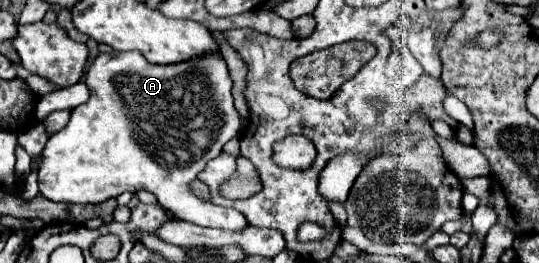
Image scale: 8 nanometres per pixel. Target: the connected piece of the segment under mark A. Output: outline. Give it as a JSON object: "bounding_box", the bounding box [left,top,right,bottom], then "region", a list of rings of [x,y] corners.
{"bounding_box":[38,52,248,230],"region":[[[110,52],[98,54],[88,68],[86,84],[90,88],[90,100],[72,110],[70,122],[48,138],[42,152],[44,160],[38,170],[40,194],[46,198],[58,198],[58,202],[70,204],[98,204],[108,198],[116,198],[122,192],[148,190],[158,198],[158,204],[172,212],[176,218],[210,228],[242,230],[248,226],[244,214],[234,208],[222,208],[208,204],[192,194],[192,180],[206,162],[222,152],[222,146],[238,136],[240,116],[234,108],[232,78],[224,58],[216,54],[204,54],[204,58],[192,58],[178,64],[150,64],[140,52]]]}

